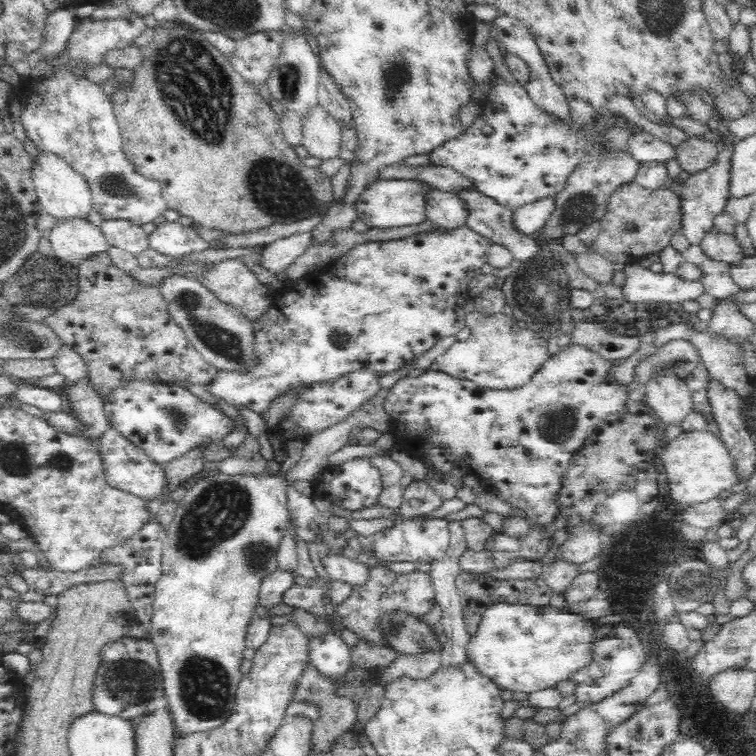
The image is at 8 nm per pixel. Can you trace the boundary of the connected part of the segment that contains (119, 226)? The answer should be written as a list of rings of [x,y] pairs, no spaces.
[[[104,219],[99,228],[108,244],[132,255],[149,248],[149,235],[139,225],[128,220]]]

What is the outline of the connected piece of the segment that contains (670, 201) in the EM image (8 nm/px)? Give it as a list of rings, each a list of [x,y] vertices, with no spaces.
[[[628,182],[616,188],[606,200],[606,213],[599,219],[601,232],[594,241],[588,245],[598,254],[606,257],[609,261],[620,262],[624,254],[634,257],[636,260],[644,258],[648,254],[659,253],[670,245],[670,238],[676,231],[682,230],[683,213],[681,209],[681,196],[672,192],[670,188],[654,188],[648,190],[637,182]]]

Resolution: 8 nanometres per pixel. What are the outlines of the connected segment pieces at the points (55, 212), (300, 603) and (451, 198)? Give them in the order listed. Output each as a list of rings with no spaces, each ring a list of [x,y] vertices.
[[[38,151],[38,156],[31,160],[30,176],[43,211],[56,219],[87,218],[92,206],[91,192],[86,179],[58,155],[48,151]]]
[[[318,578],[308,586],[294,584],[283,596],[283,603],[292,608],[300,608],[311,614],[324,616],[324,596],[330,593],[330,580]]]
[[[434,189],[426,199],[426,215],[432,227],[456,230],[466,226],[468,220],[466,202],[458,195]]]

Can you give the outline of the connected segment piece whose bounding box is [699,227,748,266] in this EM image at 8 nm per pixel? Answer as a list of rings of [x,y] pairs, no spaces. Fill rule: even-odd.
[[[713,227],[699,244],[702,250],[712,260],[722,261],[732,265],[736,265],[748,256],[744,256],[744,250],[740,247],[736,236],[732,234],[724,234],[716,227]]]

